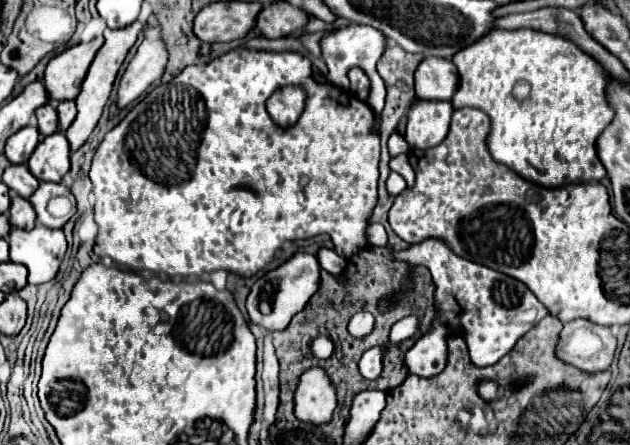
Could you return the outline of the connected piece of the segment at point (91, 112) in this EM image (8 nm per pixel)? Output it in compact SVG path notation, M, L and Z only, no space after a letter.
M135 21L133 25L129 25L125 29L113 29L113 31L111 29L105 29L105 45L99 49L97 57L93 59L93 65L89 67L89 73L87 73L83 85L81 85L81 93L75 99L79 113L77 113L75 121L69 125L69 129L65 131L65 137L67 137L69 145L71 145L71 151L77 151L89 139L89 135L93 133L97 121L103 115L103 107L105 107L105 103L107 103L107 99L111 95L113 81L115 81L115 77L119 73L119 67L125 61L125 55L127 55L129 47L133 47L133 43L137 41L137 35L139 35L139 31L143 27L145 27L143 21Z

